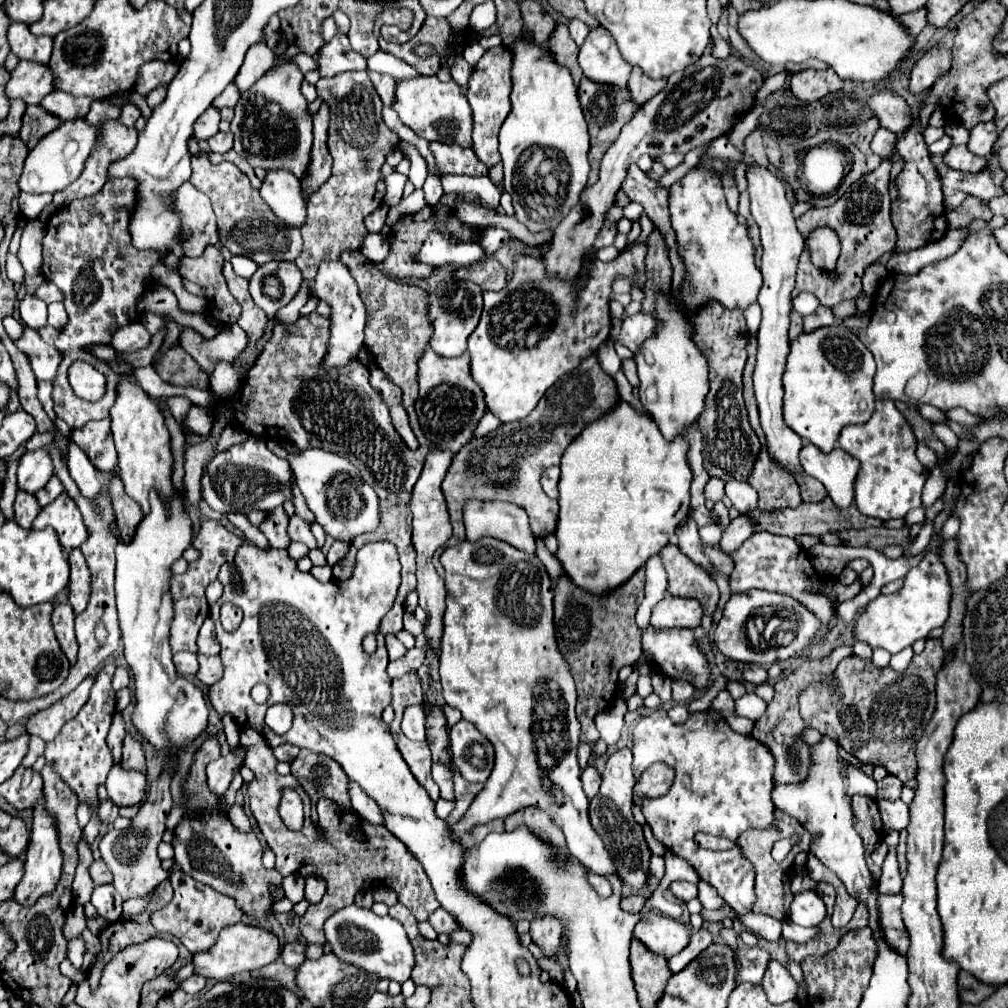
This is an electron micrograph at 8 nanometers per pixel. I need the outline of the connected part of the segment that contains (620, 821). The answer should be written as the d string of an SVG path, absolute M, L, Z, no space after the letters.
M621 748L617 752L613 752L607 760L599 794L591 800L591 806L589 806L589 816L591 816L591 824L593 824L595 832L601 836L605 848L609 850L609 854L613 858L617 876L627 886L639 890L645 886L645 882L649 878L651 850L643 838L641 824L633 818L633 812L631 812L633 784L635 784L635 776L633 776L633 768L631 768L631 750Z

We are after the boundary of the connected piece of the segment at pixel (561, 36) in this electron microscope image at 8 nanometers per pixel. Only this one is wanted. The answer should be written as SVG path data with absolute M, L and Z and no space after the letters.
M557 24L557 28L553 30L553 36L549 36L549 50L553 52L553 58L567 66L575 84L579 84L579 80L583 78L583 72L581 72L581 66L577 64L577 44L573 42L571 34L569 34L569 28L565 24Z

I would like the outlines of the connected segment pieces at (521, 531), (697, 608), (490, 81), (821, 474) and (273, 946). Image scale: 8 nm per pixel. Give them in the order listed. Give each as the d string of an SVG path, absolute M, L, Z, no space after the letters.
M469 500L463 508L463 522L471 542L483 536L493 536L523 552L535 552L537 548L537 540L529 528L529 518L515 504Z
M665 596L651 614L655 628L697 628L703 618L703 608L693 598Z
M507 46L491 48L483 54L483 58L473 68L473 74L469 78L469 92L467 100L473 110L473 152L475 156L487 166L493 168L501 162L499 150L497 150L497 134L511 110L509 94L511 94L511 52Z
M805 442L799 460L803 470L817 478L837 508L849 508L853 504L853 482L859 470L859 460L841 448L825 454L815 444Z
M237 922L237 924L221 930L219 940L211 950L195 954L193 964L195 964L195 974L201 974L201 976L213 978L213 980L225 980L225 978L231 978L231 976L241 974L241 972L257 970L257 968L271 964L279 958L281 958L281 944L273 932L259 928L259 926L253 926L253 924Z

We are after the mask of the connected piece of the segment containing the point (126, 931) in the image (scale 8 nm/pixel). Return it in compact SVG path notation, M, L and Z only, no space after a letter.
M149 906L135 918L121 918L107 925L100 933L102 949L91 970L87 970L87 981L91 990L97 989L105 964L117 956L117 952L125 950L131 944L141 944L149 938L159 936L159 932L149 922Z

